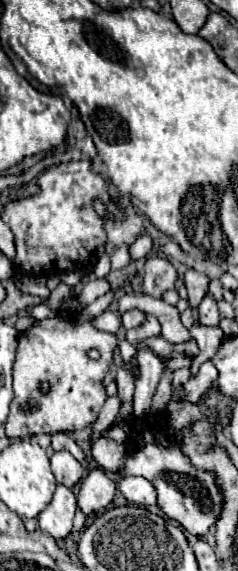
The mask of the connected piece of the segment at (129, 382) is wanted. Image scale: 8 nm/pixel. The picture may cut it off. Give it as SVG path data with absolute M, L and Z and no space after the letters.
M124 366L118 368L118 374L116 374L116 386L118 386L118 400L122 404L132 404L132 398L134 398L134 378L126 372Z

